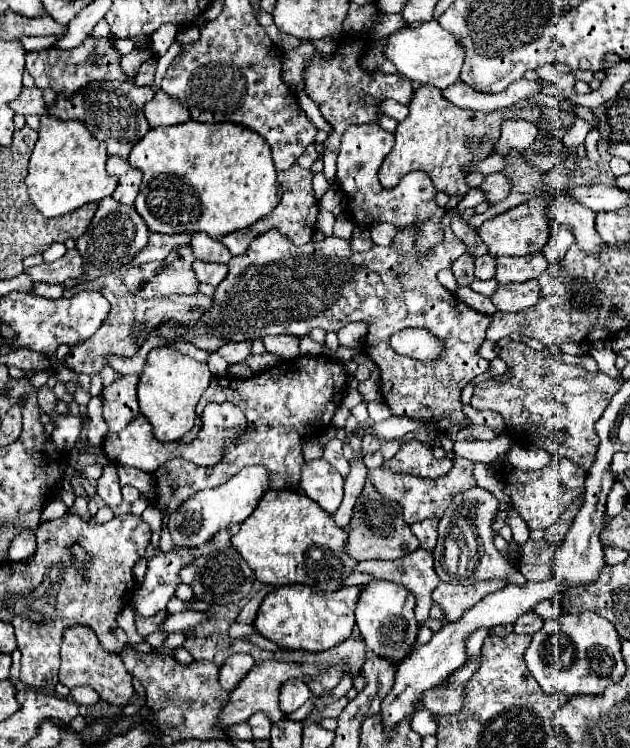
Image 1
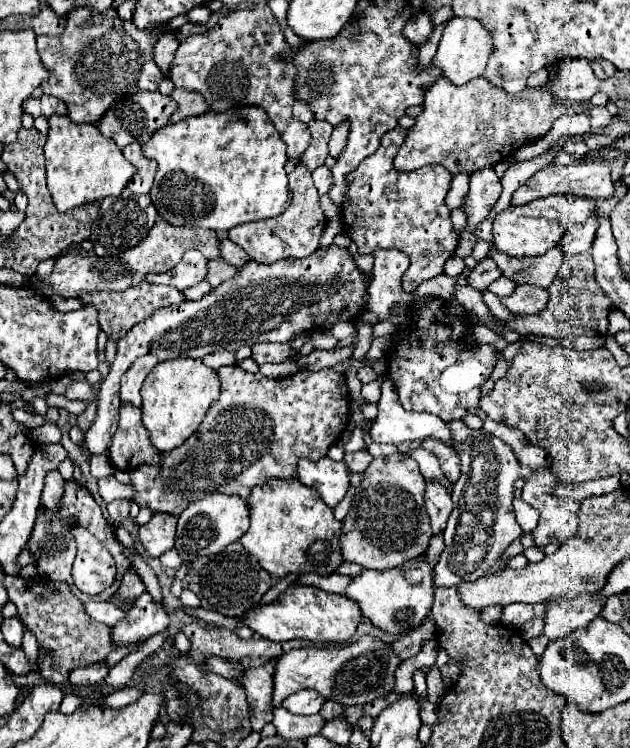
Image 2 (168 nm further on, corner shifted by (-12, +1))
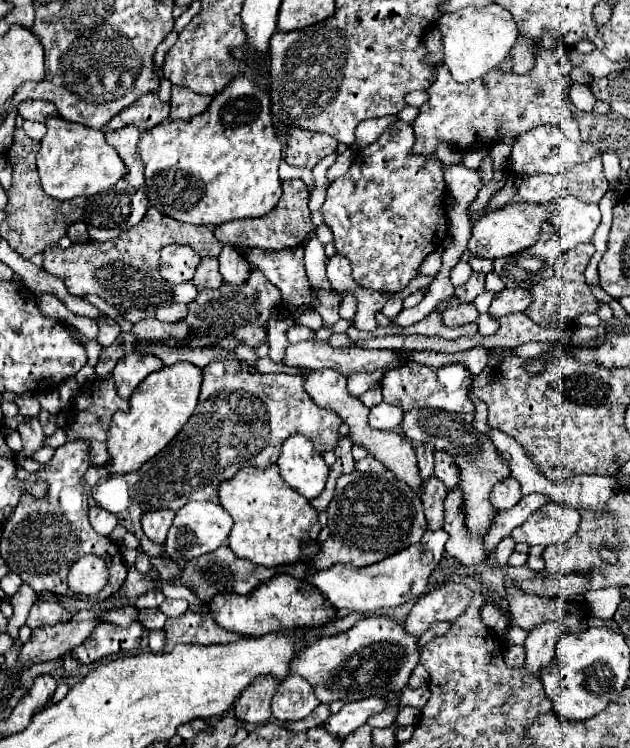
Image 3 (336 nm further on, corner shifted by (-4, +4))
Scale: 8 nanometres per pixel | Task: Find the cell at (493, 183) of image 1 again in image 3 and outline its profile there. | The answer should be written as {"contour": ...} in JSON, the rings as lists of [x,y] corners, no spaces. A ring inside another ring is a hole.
{"contour":[[[592,157],[586,163],[574,165],[566,173],[556,173],[556,175],[538,173],[538,175],[526,177],[516,195],[518,195],[520,201],[532,201],[532,203],[552,203],[552,201],[556,201],[560,197],[566,197],[566,195],[574,195],[574,197],[580,197],[584,201],[598,203],[606,191],[608,191],[608,181],[606,181],[606,177],[602,173],[602,159],[600,157]]]}

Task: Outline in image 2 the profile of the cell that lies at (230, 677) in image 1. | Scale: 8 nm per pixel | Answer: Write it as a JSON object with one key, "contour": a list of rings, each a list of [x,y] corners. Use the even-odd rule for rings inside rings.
{"contour":[[[264,664],[258,668],[248,668],[242,674],[242,688],[248,696],[250,706],[250,722],[256,732],[264,728],[264,724],[272,722],[272,692],[274,692],[274,664]]]}

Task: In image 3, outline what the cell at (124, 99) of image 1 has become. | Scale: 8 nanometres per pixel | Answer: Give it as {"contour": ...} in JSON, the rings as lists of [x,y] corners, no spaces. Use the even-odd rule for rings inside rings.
{"contour":[[[146,93],[138,97],[130,107],[122,109],[116,117],[110,119],[106,125],[108,131],[118,131],[126,125],[136,125],[140,131],[152,129],[154,125],[162,123],[170,113],[170,105],[160,101],[156,93]]]}

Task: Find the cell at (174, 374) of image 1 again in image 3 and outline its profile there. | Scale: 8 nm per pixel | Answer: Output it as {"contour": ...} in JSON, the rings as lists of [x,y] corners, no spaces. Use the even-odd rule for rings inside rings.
{"contour":[[[186,361],[176,365],[164,365],[156,373],[150,373],[132,393],[130,411],[116,413],[112,419],[108,435],[110,461],[106,469],[110,473],[130,473],[144,465],[148,459],[152,459],[158,451],[162,451],[190,419],[198,403],[200,385],[202,369]]]}

